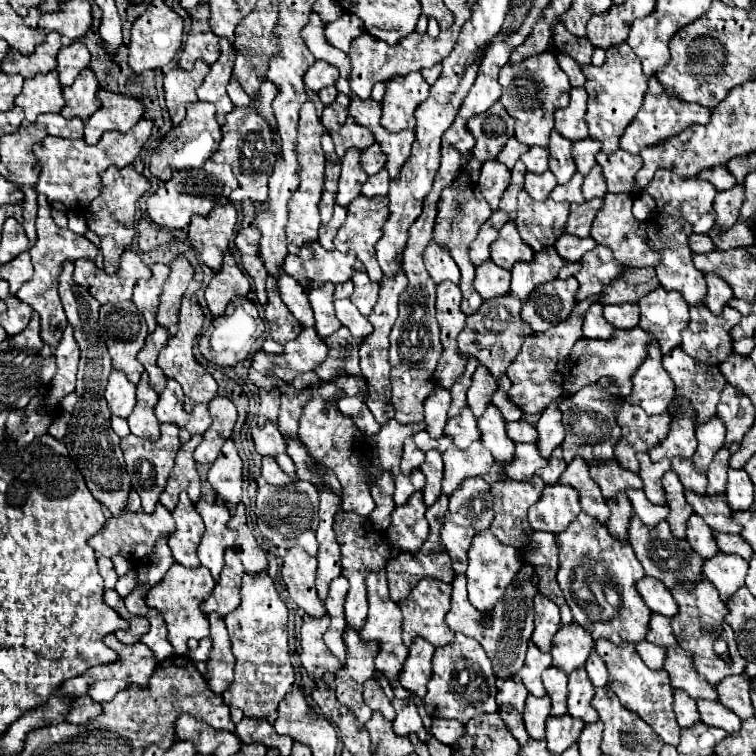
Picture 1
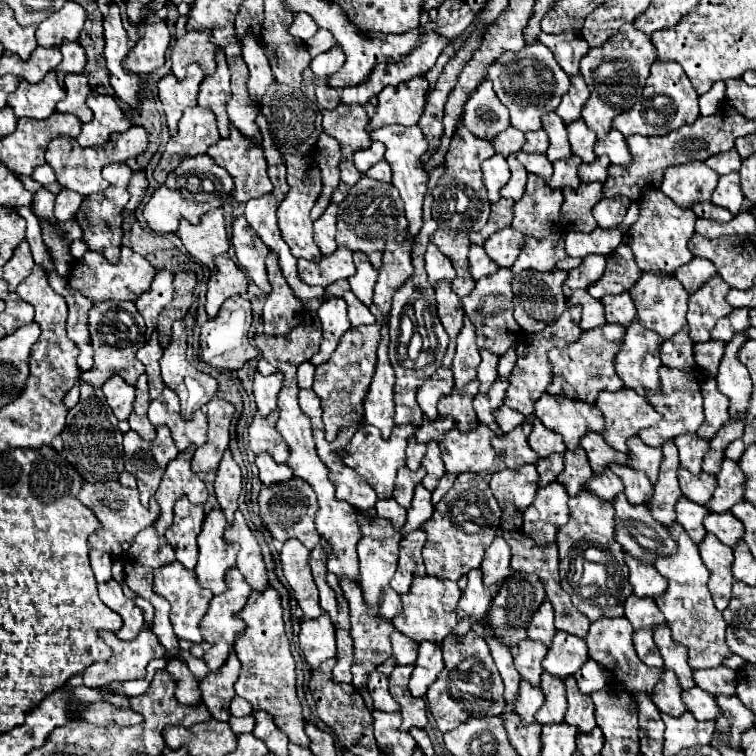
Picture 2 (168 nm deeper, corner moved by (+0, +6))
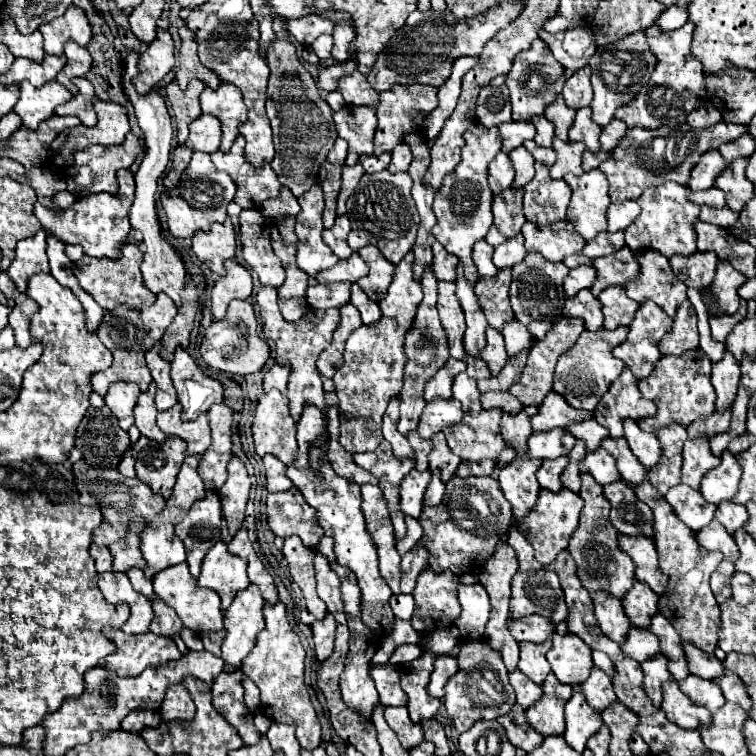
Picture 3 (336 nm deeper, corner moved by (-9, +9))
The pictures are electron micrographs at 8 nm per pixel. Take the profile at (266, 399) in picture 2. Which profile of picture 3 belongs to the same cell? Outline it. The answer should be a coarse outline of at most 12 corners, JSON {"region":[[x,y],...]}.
{"region":[[275,364],[263,380],[263,390],[287,392],[291,366]]}

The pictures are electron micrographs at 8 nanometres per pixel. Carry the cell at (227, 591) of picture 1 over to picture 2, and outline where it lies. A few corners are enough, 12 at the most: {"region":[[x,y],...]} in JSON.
{"region":[[236,567],[228,591],[210,601],[200,625],[212,671],[234,653],[246,629],[236,613],[252,589]]}

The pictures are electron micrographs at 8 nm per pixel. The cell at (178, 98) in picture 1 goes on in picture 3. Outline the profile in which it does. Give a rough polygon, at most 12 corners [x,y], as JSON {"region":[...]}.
{"region":[[175,80],[165,88],[177,122],[177,140],[189,136],[189,122],[201,114],[205,86],[191,80],[181,90]]}

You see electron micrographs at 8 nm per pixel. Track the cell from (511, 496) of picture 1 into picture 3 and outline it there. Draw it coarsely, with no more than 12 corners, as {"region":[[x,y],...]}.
{"region":[[515,458],[499,472],[501,490],[521,522],[539,498],[539,458]]}

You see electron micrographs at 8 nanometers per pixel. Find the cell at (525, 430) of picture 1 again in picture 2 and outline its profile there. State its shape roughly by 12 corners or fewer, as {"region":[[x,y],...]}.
{"region":[[506,407],[494,411],[494,421],[506,431],[518,427],[524,415]]}

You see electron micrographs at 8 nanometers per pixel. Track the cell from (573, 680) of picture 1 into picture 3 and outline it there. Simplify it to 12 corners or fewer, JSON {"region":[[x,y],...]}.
{"region":[[581,690],[565,704],[563,738],[577,752],[603,726]]}

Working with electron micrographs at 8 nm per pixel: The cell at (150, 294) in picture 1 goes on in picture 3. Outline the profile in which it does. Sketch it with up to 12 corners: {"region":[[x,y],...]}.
{"region":[[167,294],[141,310],[147,336],[161,340],[177,306]]}

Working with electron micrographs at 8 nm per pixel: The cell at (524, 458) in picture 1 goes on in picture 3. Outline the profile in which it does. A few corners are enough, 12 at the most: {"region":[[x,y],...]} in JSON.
{"region":[[535,406],[503,416],[501,436],[515,458],[529,458],[527,438]]}

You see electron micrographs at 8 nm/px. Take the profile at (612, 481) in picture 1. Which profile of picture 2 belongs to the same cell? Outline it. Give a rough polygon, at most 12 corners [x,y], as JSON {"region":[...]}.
{"region":[[586,433],[580,445],[596,473],[610,461],[626,465],[628,455],[610,449],[600,433]]}

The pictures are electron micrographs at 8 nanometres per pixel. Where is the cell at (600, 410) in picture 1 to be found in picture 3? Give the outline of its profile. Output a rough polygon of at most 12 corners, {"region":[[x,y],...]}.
{"region":[[549,392],[531,418],[535,432],[567,428],[593,418],[593,412],[567,406]]}

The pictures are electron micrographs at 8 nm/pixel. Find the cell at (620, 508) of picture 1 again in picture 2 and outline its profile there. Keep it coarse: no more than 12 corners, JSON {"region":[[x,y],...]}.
{"region":[[610,469],[594,475],[586,485],[602,497],[614,501],[622,491]]}

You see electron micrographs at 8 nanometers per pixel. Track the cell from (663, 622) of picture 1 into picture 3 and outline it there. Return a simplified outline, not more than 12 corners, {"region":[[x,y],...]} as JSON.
{"region":[[635,580],[621,600],[633,626],[647,628],[659,596]]}

